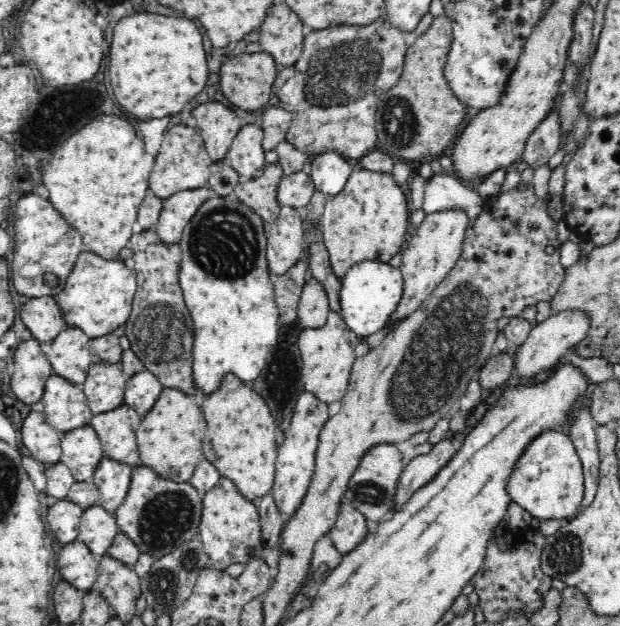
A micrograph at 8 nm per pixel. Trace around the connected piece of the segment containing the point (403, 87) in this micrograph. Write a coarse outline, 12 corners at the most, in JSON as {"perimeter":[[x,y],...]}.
{"perimeter":[[451,20],[409,47],[378,100],[378,149],[441,158],[467,122],[447,86]]}

